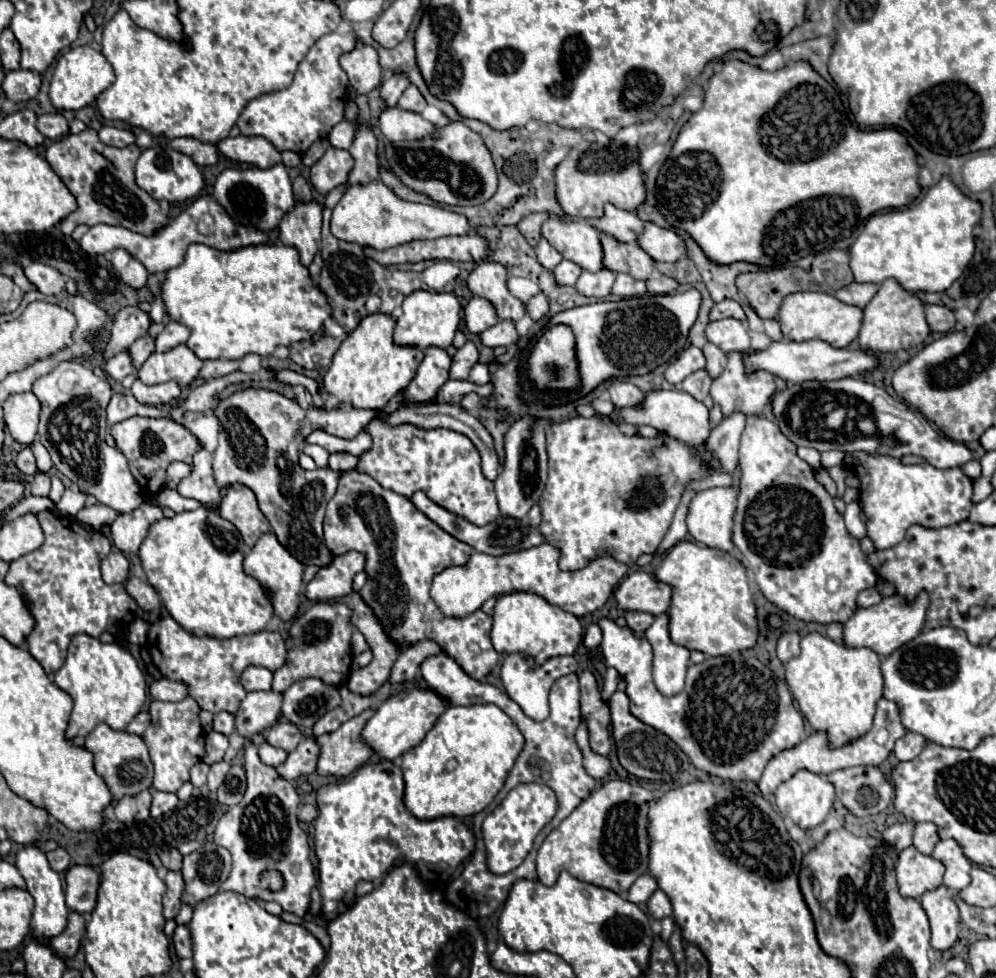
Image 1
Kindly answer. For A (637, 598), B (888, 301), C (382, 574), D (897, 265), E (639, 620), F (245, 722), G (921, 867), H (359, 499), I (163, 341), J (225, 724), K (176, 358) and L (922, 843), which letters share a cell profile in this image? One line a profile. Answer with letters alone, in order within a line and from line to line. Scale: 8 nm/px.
A
B
C H
D
E
F
G
I
J
K
L

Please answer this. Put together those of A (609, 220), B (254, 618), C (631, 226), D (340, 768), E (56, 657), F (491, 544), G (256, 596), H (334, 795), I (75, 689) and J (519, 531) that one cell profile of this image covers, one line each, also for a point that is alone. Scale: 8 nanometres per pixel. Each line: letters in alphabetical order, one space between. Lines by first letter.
A C
B G
D
E
F J
H
I

